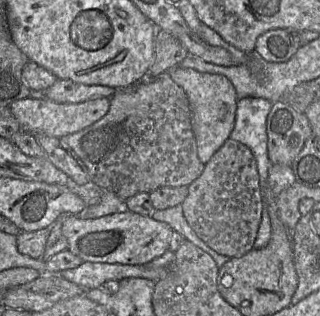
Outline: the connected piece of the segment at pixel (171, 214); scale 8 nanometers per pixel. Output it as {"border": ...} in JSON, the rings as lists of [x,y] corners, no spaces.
{"border":[[[181,204],[162,210],[154,209],[150,217],[154,220],[169,224],[175,232],[180,233],[188,241],[209,254],[214,259],[218,268],[229,259],[229,257],[221,255],[211,249],[196,235],[184,217]]]}

